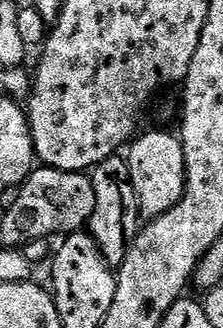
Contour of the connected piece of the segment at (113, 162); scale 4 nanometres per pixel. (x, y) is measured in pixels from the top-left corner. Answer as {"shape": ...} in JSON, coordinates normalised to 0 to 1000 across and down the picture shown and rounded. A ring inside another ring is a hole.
{"shape":[[[520,476],[453,488],[399,530],[417,561],[417,598],[435,598],[435,622],[417,634],[417,659],[399,680],[399,710],[435,732],[435,756],[453,756],[453,780],[507,817],[525,817],[561,793],[570,759],[632,698],[632,643],[614,585],[596,585],[596,549],[578,537],[578,500],[565,479]]]}

